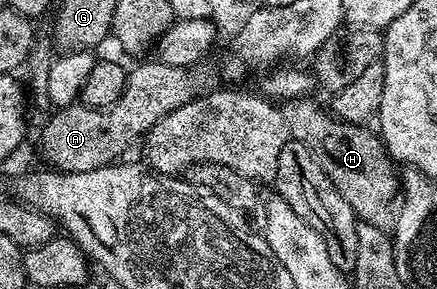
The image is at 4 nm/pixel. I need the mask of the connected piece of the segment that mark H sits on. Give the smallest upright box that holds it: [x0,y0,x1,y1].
[286,100,401,231]

